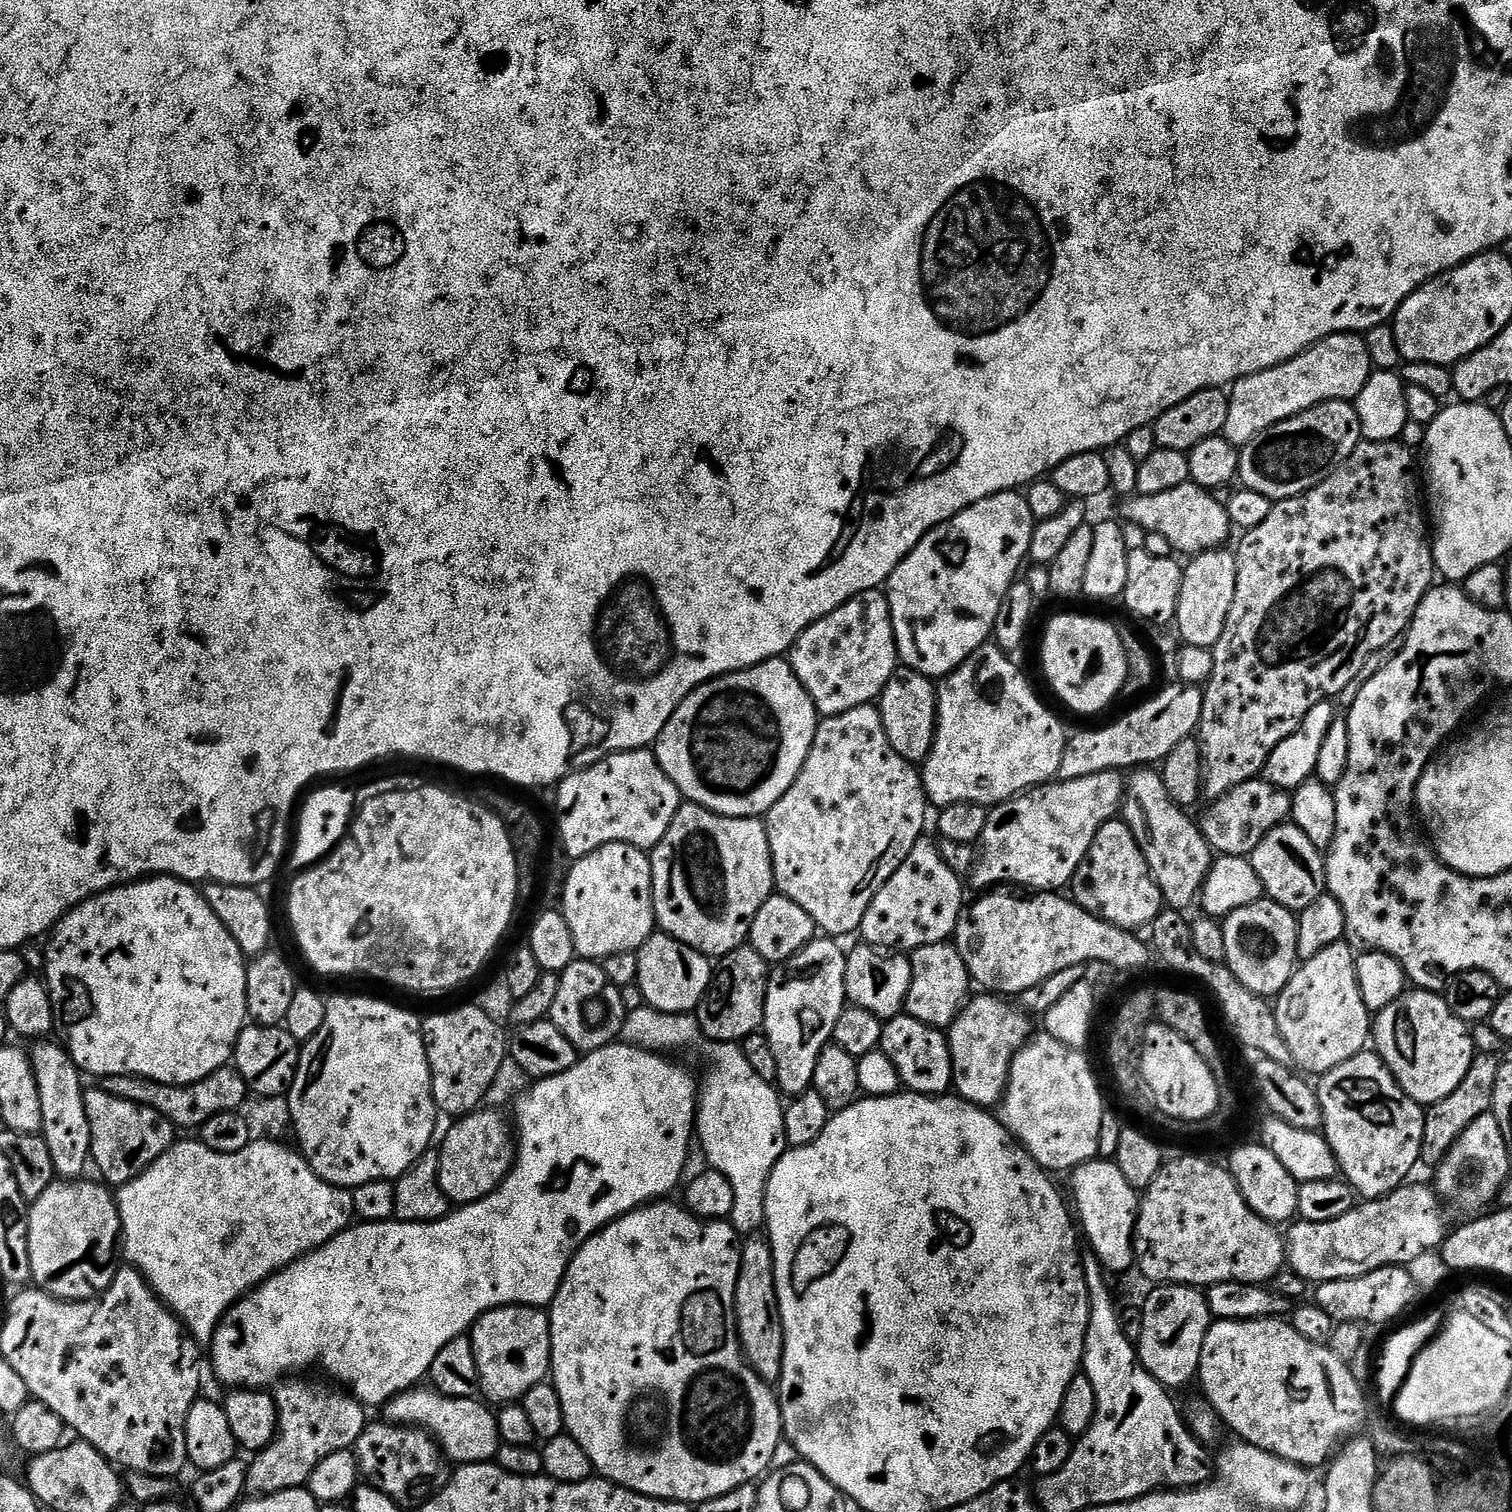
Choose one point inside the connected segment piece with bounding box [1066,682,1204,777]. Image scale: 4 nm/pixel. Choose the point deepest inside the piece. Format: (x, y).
(1149, 733)

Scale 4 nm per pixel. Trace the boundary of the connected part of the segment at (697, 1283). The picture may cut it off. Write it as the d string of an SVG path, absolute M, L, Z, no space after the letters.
M652 1202L611 1220L572 1255L564 1281L548 1312L552 1339L550 1383L558 1390L562 1402L567 1435L575 1438L578 1446L586 1450L593 1469L601 1477L640 1495L699 1506L710 1498L730 1494L730 1490L738 1486L759 1481L770 1469L775 1447L782 1439L784 1423L777 1393L768 1389L771 1388L769 1381L762 1379L744 1359L740 1338L736 1335L736 1287L740 1273L736 1229L727 1219L701 1219L687 1207L664 1203L668 1202Z

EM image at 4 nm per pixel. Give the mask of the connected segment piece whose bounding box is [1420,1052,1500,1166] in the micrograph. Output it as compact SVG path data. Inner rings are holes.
M1481 1052L1470 1062L1466 1078L1458 1085L1458 1090L1442 1102L1431 1105L1426 1112L1426 1131L1422 1138L1421 1161L1426 1165L1437 1166L1446 1158L1450 1149L1455 1146L1457 1137L1467 1130L1480 1115L1491 1113L1494 1086L1498 1082L1500 1060L1491 1052Z

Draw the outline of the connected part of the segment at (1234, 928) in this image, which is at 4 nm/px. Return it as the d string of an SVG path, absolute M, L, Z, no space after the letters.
M1270 899L1259 900L1223 917L1223 963L1257 998L1275 998L1290 982L1298 967L1298 916Z

